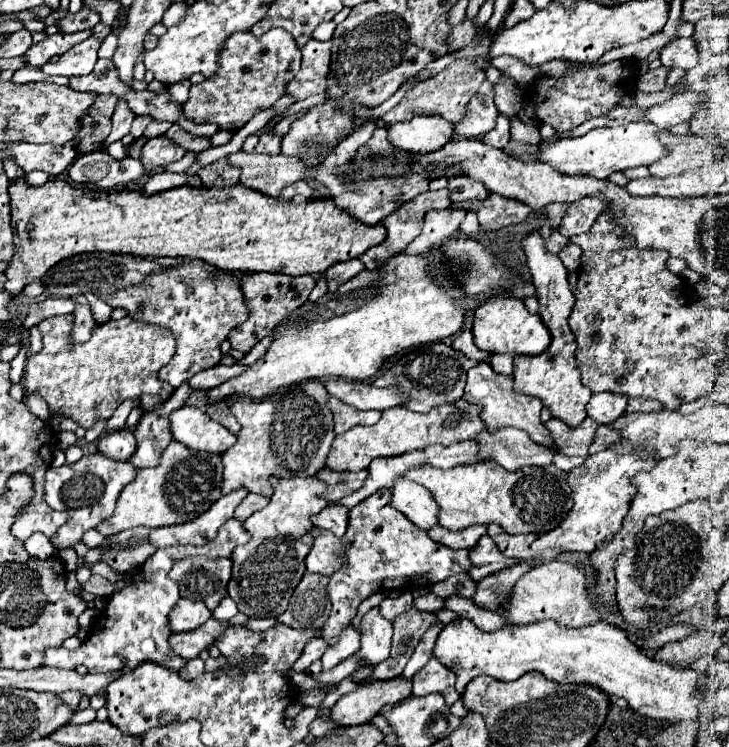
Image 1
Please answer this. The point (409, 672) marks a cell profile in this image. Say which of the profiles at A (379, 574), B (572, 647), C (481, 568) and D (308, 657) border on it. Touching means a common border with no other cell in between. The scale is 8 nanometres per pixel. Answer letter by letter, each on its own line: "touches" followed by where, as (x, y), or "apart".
A: apart
B: touches (435, 640)
C: apart
D: apart

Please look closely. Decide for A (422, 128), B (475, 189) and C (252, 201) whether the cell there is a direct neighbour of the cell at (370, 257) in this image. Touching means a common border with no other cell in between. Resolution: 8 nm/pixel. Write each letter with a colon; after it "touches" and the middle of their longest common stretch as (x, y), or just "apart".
A: apart
B: touches (449, 195)
C: touches (378, 243)

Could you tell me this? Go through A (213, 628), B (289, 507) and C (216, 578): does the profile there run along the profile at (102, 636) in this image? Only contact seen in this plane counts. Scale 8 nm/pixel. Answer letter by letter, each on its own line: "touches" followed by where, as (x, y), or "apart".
A: touches (175, 650)
B: touches (247, 542)
C: touches (191, 558)

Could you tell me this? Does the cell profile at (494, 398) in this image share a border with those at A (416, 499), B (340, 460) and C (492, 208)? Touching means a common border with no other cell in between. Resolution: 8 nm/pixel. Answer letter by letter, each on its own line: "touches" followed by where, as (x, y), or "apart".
A: apart
B: touches (480, 411)
C: apart

